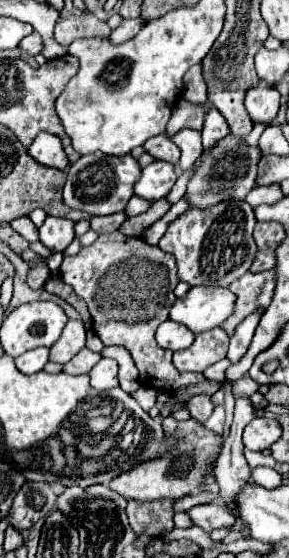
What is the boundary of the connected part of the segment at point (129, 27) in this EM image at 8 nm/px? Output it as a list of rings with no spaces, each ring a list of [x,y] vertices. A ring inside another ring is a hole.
[[[138,17],[138,19],[124,19],[122,25],[108,35],[108,39],[110,39],[112,43],[128,41],[128,39],[132,39],[132,37],[142,29],[142,25],[144,25],[144,21],[142,21],[140,17]]]

